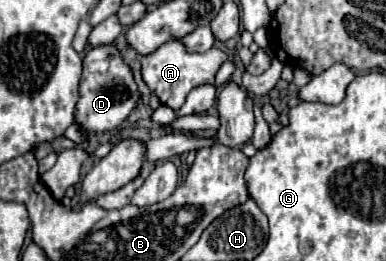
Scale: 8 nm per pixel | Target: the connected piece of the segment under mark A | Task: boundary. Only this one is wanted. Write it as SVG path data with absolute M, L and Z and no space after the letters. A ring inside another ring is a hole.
M171 40L167 44L163 44L159 50L155 50L153 54L141 58L141 76L143 76L145 84L157 94L161 104L179 108L179 106L183 106L185 96L193 88L203 86L203 84L215 84L215 74L225 60L227 60L227 54L219 48L211 48L203 54L197 54L197 52L187 52L187 48L183 48L183 42Z

